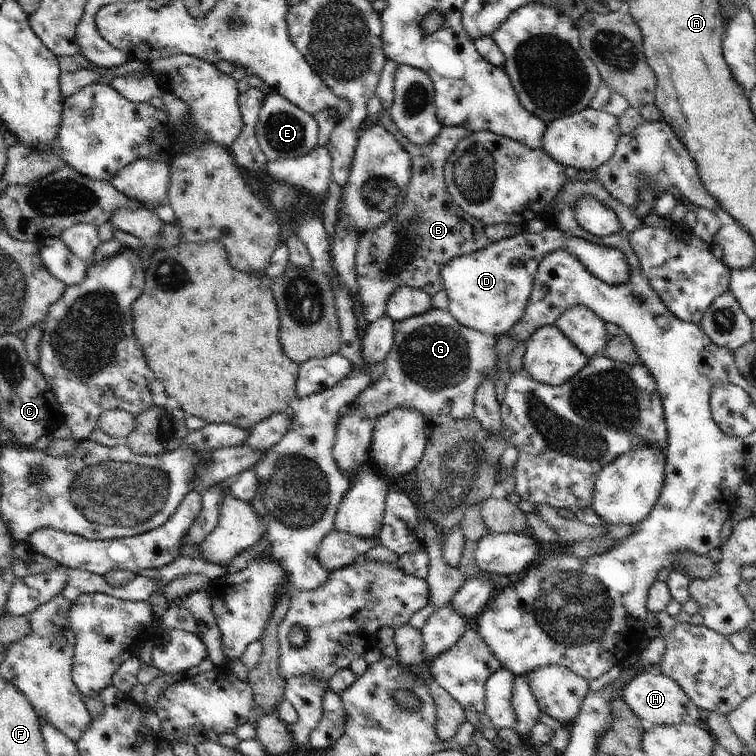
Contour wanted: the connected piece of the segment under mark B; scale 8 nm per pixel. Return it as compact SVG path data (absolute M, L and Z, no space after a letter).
M388 59L383 66L379 83L375 94L381 98L382 110L377 115L380 119L381 125L390 134L393 134L398 142L409 152L412 156L413 175L411 183L407 186L404 198L399 203L400 208L394 210L395 216L387 223L384 223L382 227L378 227L374 232L365 232L359 238L359 245L355 254L355 271L357 282L357 295L359 300L359 308L361 309L361 318L369 324L372 324L375 320L378 320L386 312L386 305L390 293L398 288L400 285L408 285L409 287L421 288L424 292L427 292L430 296L436 294L439 290L444 289L444 281L441 277L441 270L445 264L448 264L450 260L456 257L463 257L464 255L472 254L473 252L483 249L488 246L489 240L485 235L485 226L476 220L473 216L470 216L464 209L461 209L450 196L448 192L445 178L444 178L444 165L450 154L452 154L453 148L466 138L470 132L463 126L449 126L442 127L438 136L431 143L415 145L411 143L406 136L404 136L400 129L396 126L396 123L390 116L390 109L394 102L394 81L396 71L400 66L400 62L392 59Z

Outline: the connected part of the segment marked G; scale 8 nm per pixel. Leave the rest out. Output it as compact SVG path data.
M432 307L426 312L404 320L394 321L394 338L391 352L386 355L384 374L369 385L352 403L365 413L372 422L398 407L408 407L418 411L427 422L434 416L448 415L461 421L473 416L475 409L475 392L488 378L495 382L498 378L497 335L486 334L479 330L460 324L448 309Z

